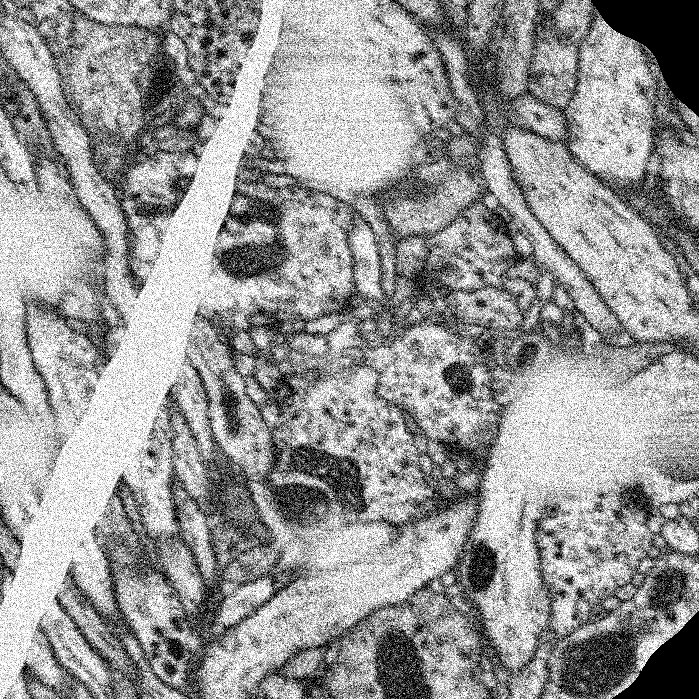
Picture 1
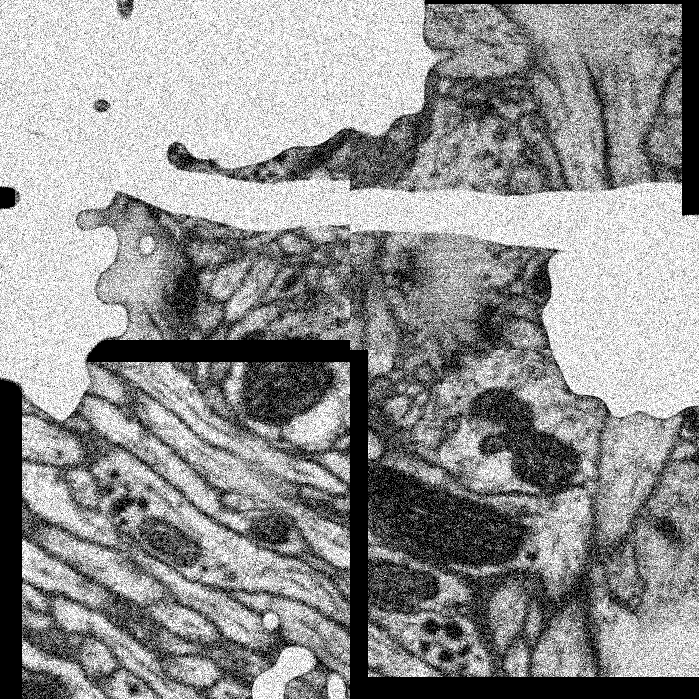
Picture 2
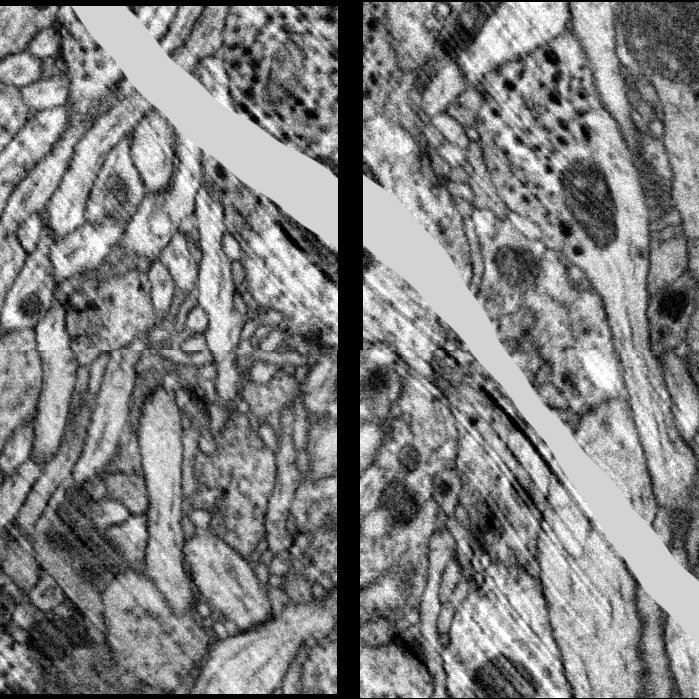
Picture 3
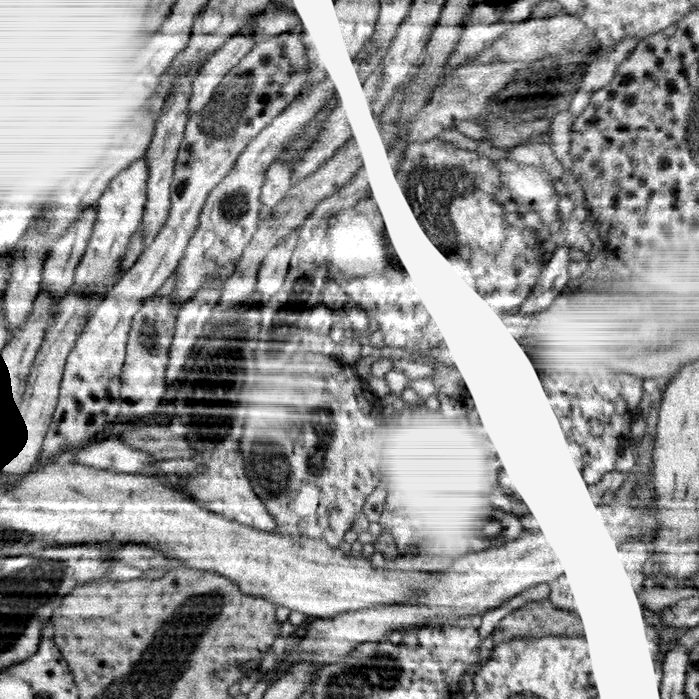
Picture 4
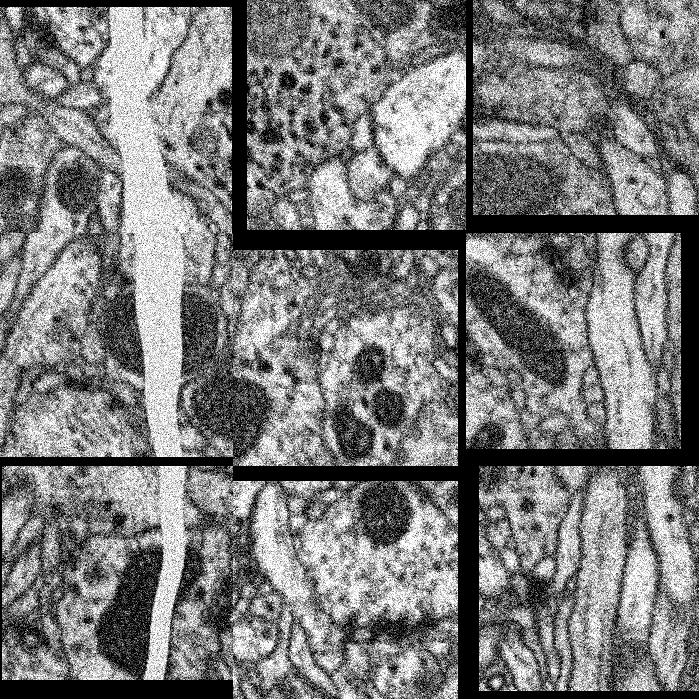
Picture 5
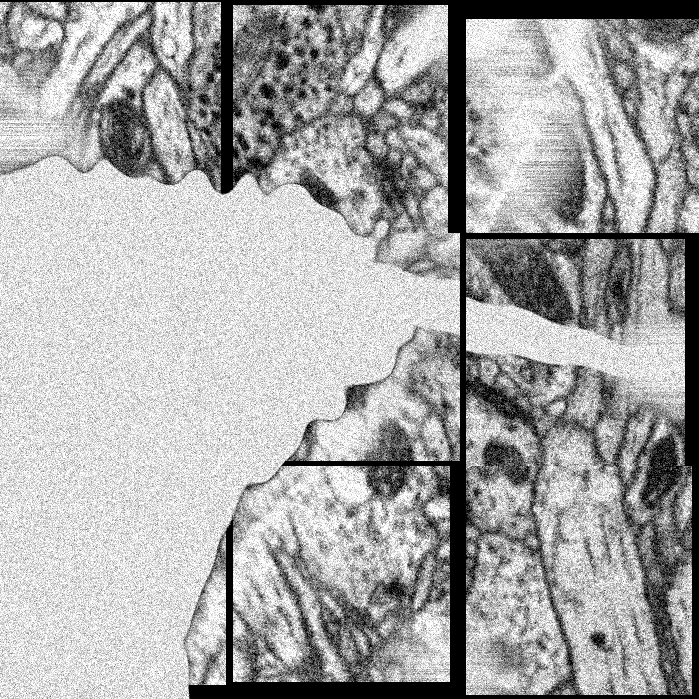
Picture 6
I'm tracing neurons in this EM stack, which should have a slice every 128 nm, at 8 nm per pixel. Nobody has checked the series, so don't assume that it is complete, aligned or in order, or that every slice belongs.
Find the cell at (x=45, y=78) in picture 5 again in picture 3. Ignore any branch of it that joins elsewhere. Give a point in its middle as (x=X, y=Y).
(x=22, y=69)

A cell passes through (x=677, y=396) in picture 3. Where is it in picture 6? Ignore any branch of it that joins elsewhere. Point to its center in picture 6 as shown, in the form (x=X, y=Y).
(x=639, y=429)

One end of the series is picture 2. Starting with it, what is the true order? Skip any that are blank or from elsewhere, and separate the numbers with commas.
2, 4, 1, 3, 6, 5

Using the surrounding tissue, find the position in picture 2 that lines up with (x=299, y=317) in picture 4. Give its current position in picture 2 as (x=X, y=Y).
(x=381, y=436)

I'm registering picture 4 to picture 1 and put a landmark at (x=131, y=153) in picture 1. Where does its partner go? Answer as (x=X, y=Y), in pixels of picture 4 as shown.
(x=458, y=126)

